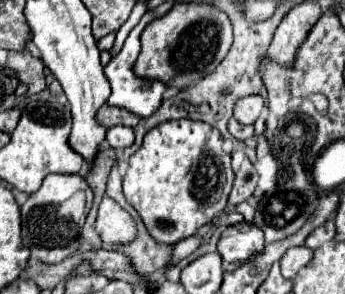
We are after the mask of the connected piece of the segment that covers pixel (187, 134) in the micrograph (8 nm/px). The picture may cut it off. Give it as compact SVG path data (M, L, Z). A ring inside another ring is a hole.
M168 120L154 126L146 136L142 146L130 156L128 172L124 176L124 196L126 202L140 214L148 234L156 242L176 244L184 238L190 238L198 232L200 226L210 222L216 216L216 204L232 190L234 170L232 156L224 152L224 140L220 130L200 122L200 120Z

